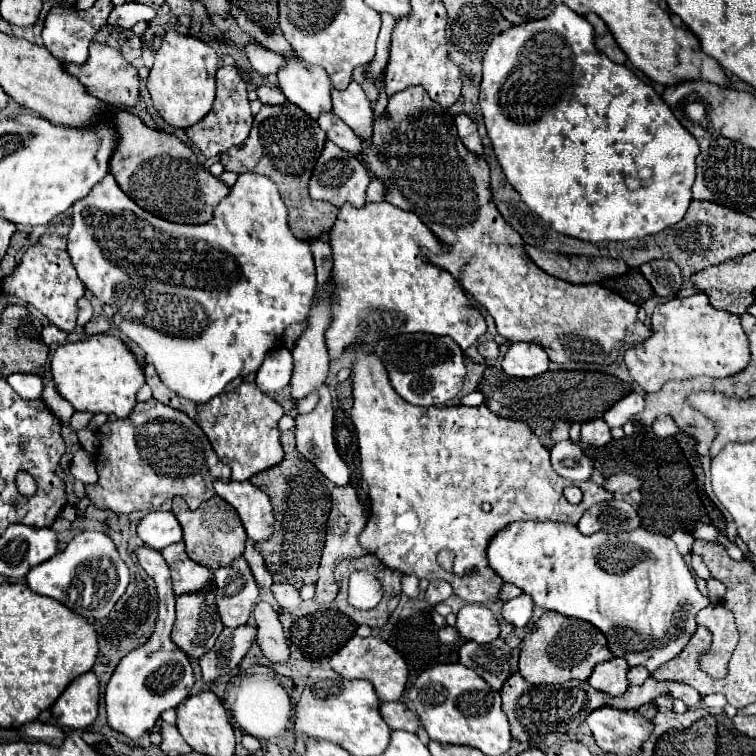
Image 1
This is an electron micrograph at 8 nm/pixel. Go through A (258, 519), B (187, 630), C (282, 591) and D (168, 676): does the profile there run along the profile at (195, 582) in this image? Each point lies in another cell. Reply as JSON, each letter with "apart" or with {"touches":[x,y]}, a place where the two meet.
{"A":"apart","B":{"touches":[195,592]},"C":"apart","D":{"touches":[169,571]}}

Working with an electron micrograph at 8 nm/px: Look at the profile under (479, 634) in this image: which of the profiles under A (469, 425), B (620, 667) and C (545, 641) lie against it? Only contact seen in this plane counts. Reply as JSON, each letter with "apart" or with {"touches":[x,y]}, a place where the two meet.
{"A":{"touches":[477,603]},"B":"apart","C":"apart"}

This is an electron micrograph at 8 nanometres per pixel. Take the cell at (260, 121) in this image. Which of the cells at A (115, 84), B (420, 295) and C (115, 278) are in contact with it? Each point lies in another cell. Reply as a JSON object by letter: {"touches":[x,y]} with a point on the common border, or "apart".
{"A":"apart","B":{"touches":[335,220]},"C":{"touches":[282,200]}}

